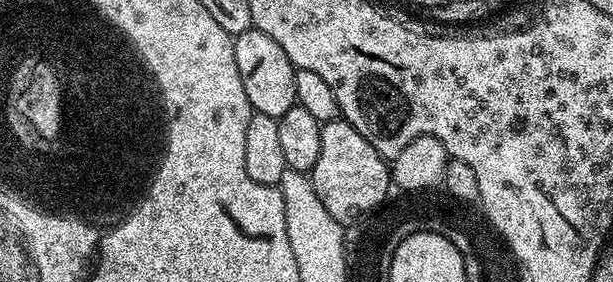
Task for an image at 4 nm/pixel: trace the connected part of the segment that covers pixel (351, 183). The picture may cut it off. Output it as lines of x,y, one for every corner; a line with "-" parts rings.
336,119
324,121
321,125
321,155
317,155
317,163
309,174
313,183
313,191
325,203
325,211
333,215
340,225
347,227
358,222
375,201
382,197
386,189
386,173
384,168
388,162
353,127
349,122

